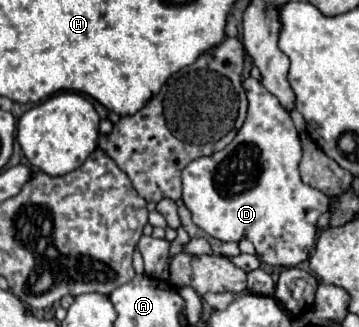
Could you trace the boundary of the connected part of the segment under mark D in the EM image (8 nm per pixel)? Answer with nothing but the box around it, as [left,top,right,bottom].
[182,78,330,268]

